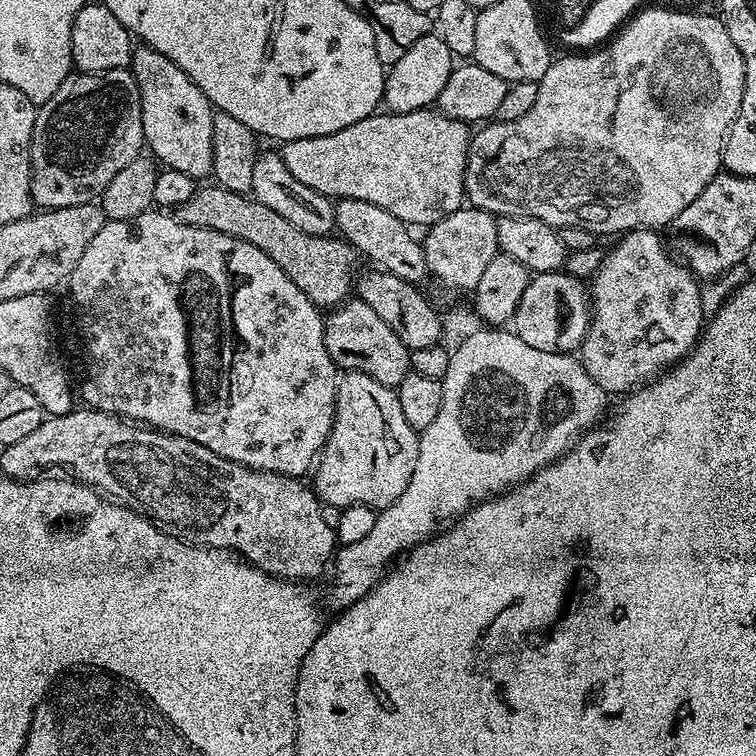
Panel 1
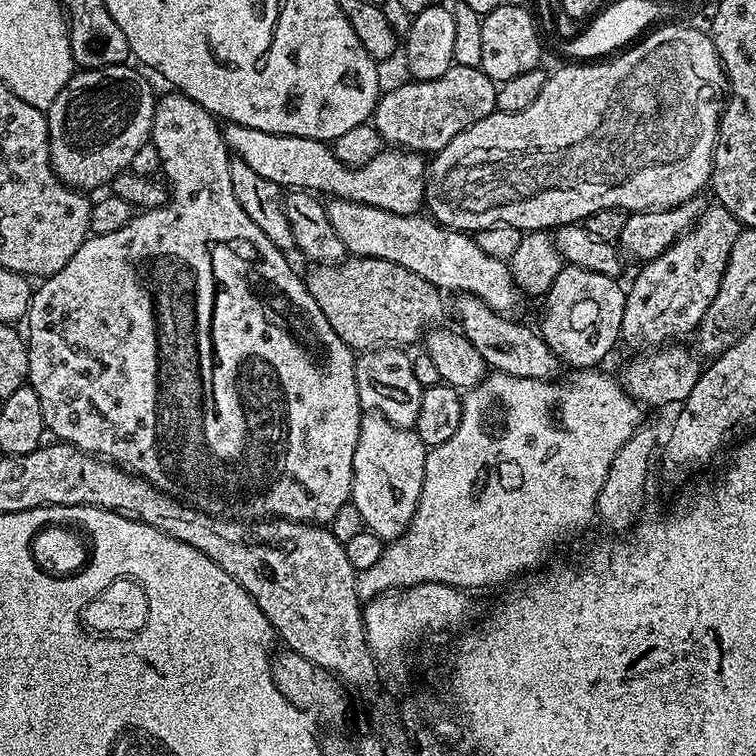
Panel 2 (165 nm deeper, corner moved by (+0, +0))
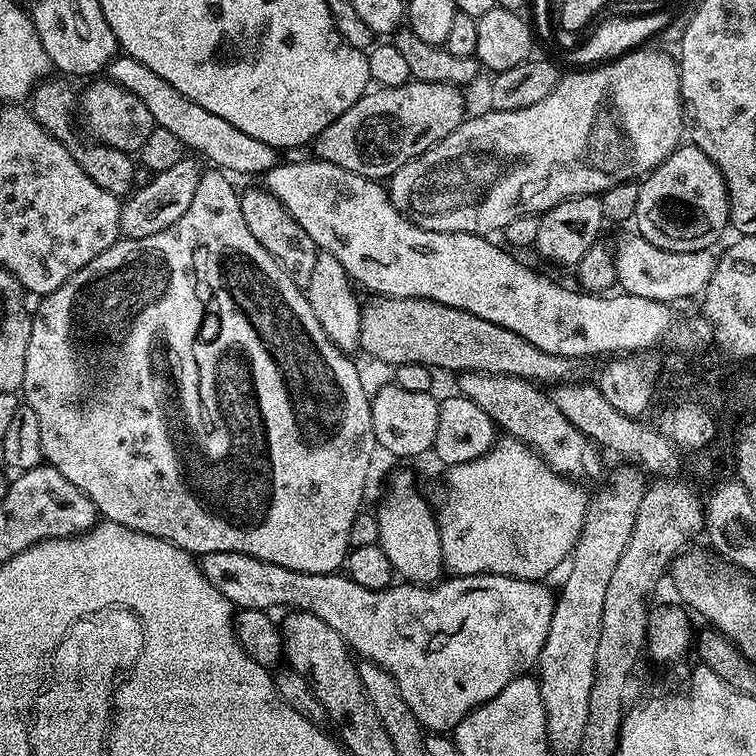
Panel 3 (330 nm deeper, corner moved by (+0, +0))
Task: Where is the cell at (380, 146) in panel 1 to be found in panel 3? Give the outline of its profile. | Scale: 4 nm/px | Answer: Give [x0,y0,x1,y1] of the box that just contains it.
[106,54,277,178]

